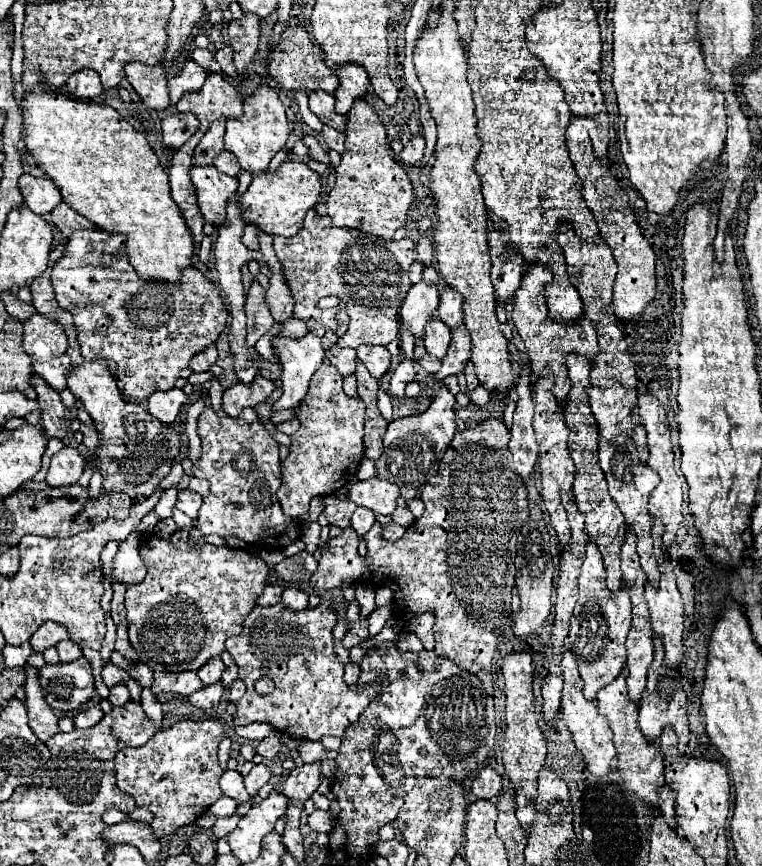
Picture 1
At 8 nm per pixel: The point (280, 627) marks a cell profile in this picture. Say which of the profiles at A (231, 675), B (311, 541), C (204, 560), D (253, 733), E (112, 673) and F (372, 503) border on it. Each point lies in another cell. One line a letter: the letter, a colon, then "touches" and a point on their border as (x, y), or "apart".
A: touches (234, 663)
B: apart
C: touches (241, 626)
D: touches (262, 721)
E: apart
F: apart

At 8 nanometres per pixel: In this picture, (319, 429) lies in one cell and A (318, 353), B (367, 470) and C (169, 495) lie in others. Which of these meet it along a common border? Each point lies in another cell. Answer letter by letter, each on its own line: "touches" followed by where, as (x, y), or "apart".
A: touches (308, 386)
B: touches (358, 466)
C: apart

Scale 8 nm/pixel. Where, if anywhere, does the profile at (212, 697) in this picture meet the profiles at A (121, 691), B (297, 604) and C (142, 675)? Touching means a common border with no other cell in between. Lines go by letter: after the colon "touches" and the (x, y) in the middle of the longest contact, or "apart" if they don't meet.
A: apart
B: apart
C: apart

